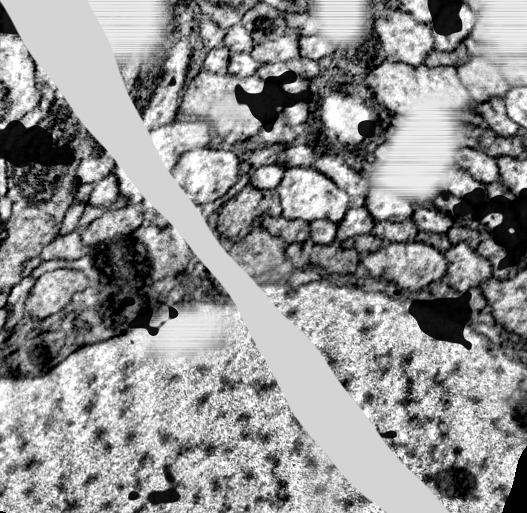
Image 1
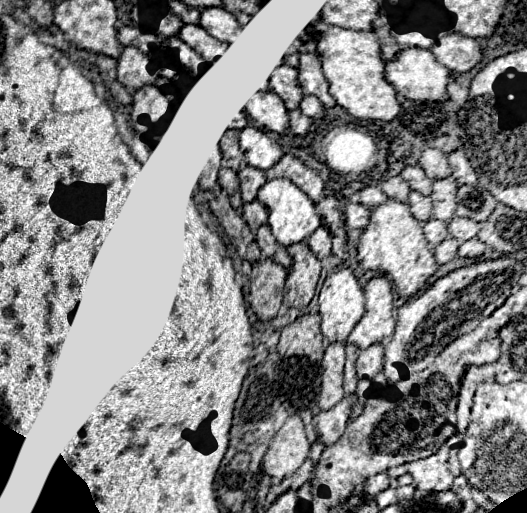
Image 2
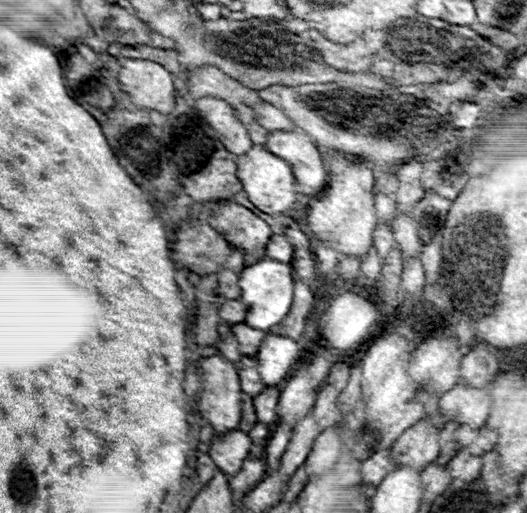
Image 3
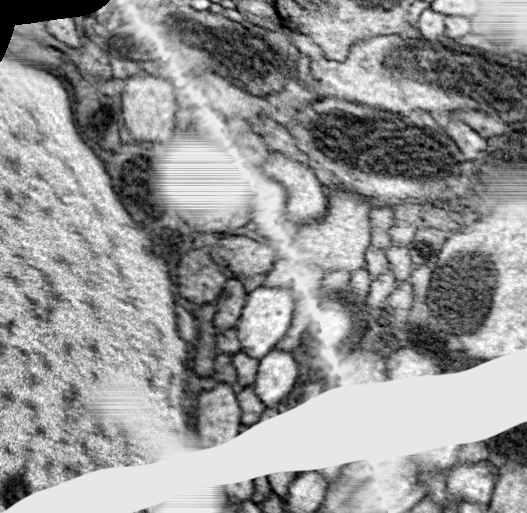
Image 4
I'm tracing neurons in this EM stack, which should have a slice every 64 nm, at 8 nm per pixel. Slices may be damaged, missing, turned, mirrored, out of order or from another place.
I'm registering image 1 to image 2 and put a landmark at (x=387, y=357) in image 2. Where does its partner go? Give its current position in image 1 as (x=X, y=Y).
(x=105, y=169)

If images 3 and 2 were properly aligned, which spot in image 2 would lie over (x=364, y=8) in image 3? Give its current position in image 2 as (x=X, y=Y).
(x=516, y=410)

